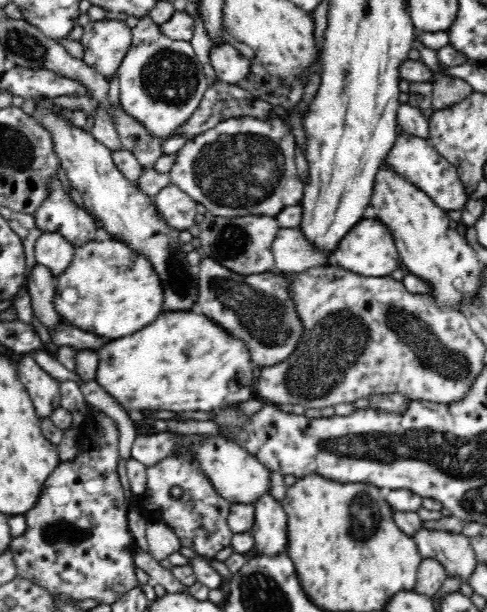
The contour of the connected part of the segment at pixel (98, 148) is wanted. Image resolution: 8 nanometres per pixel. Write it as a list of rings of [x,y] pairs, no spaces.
[[[36,98],[34,101],[38,102],[37,109],[41,115],[38,122],[46,128],[46,132],[50,133],[56,155],[59,158],[59,164],[66,171],[71,184],[82,194],[85,209],[93,218],[98,218],[102,222],[103,230],[110,236],[109,238],[126,243],[126,246],[146,257],[153,266],[159,280],[163,282],[163,286],[166,286],[163,292],[166,294],[163,310],[166,310],[166,312],[170,312],[170,310],[196,310],[192,306],[198,300],[199,267],[190,265],[187,262],[188,254],[178,249],[179,232],[168,226],[164,217],[158,213],[153,197],[142,193],[134,183],[130,182],[121,173],[121,170],[118,170],[118,167],[113,163],[113,154],[110,149],[98,141],[97,138],[94,138],[91,132],[73,126],[67,119],[58,115],[57,107],[60,106],[55,105],[50,98]]]

